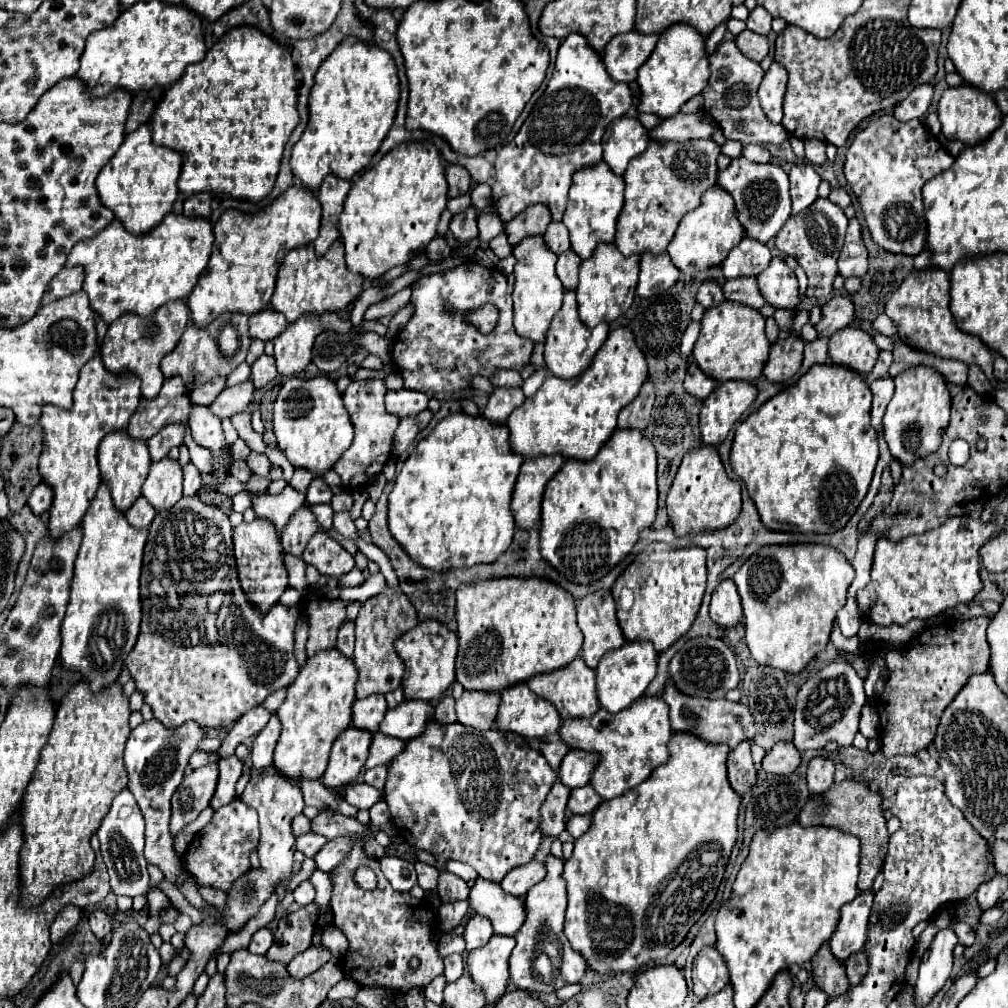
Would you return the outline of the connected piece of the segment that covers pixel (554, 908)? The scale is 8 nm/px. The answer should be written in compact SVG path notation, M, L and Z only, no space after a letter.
M548 854L546 876L526 892L526 920L514 934L516 948L510 956L510 982L526 992L556 992L566 984L576 984L588 972L588 962L580 952L570 948L564 936L564 912L566 912L566 888L560 878L562 860Z

